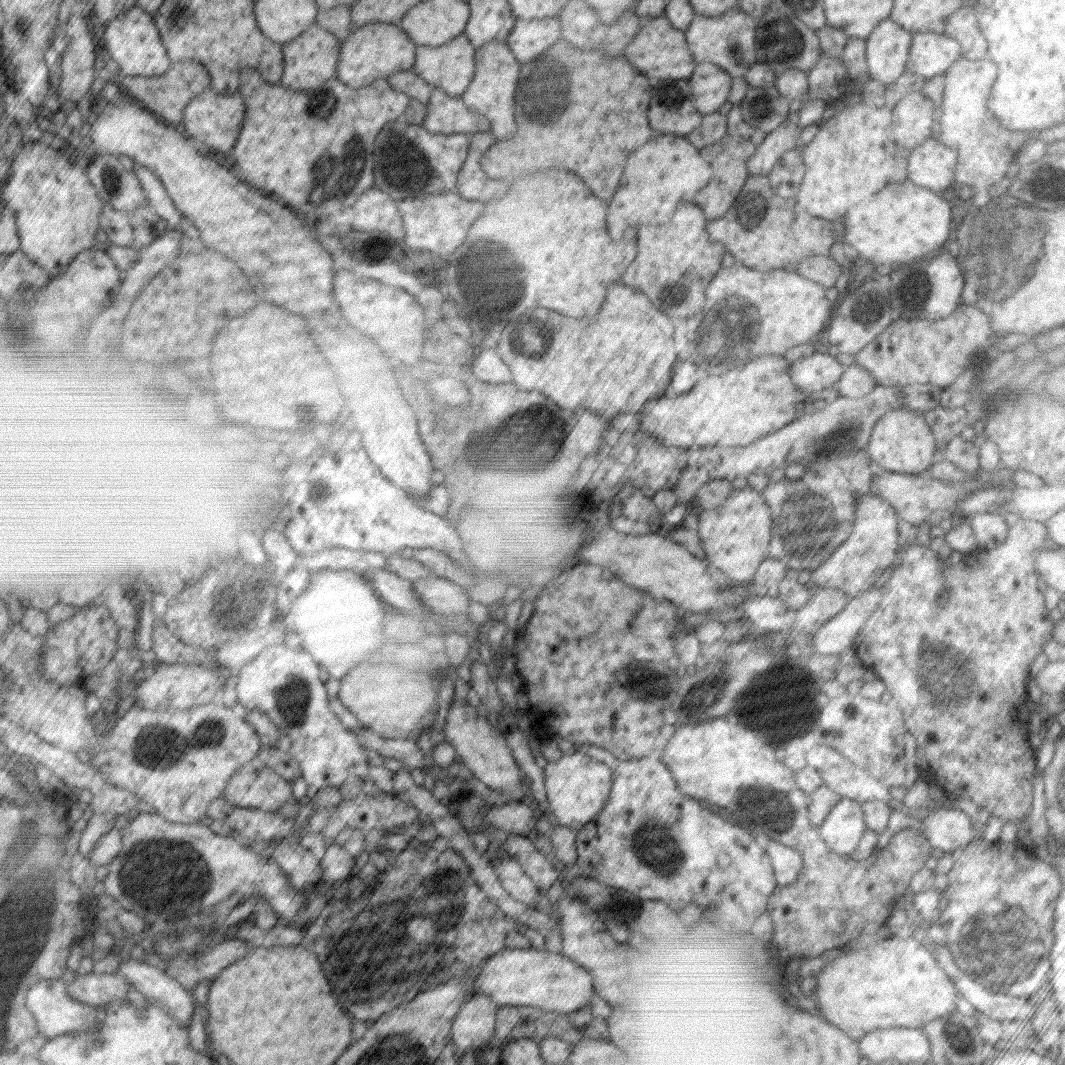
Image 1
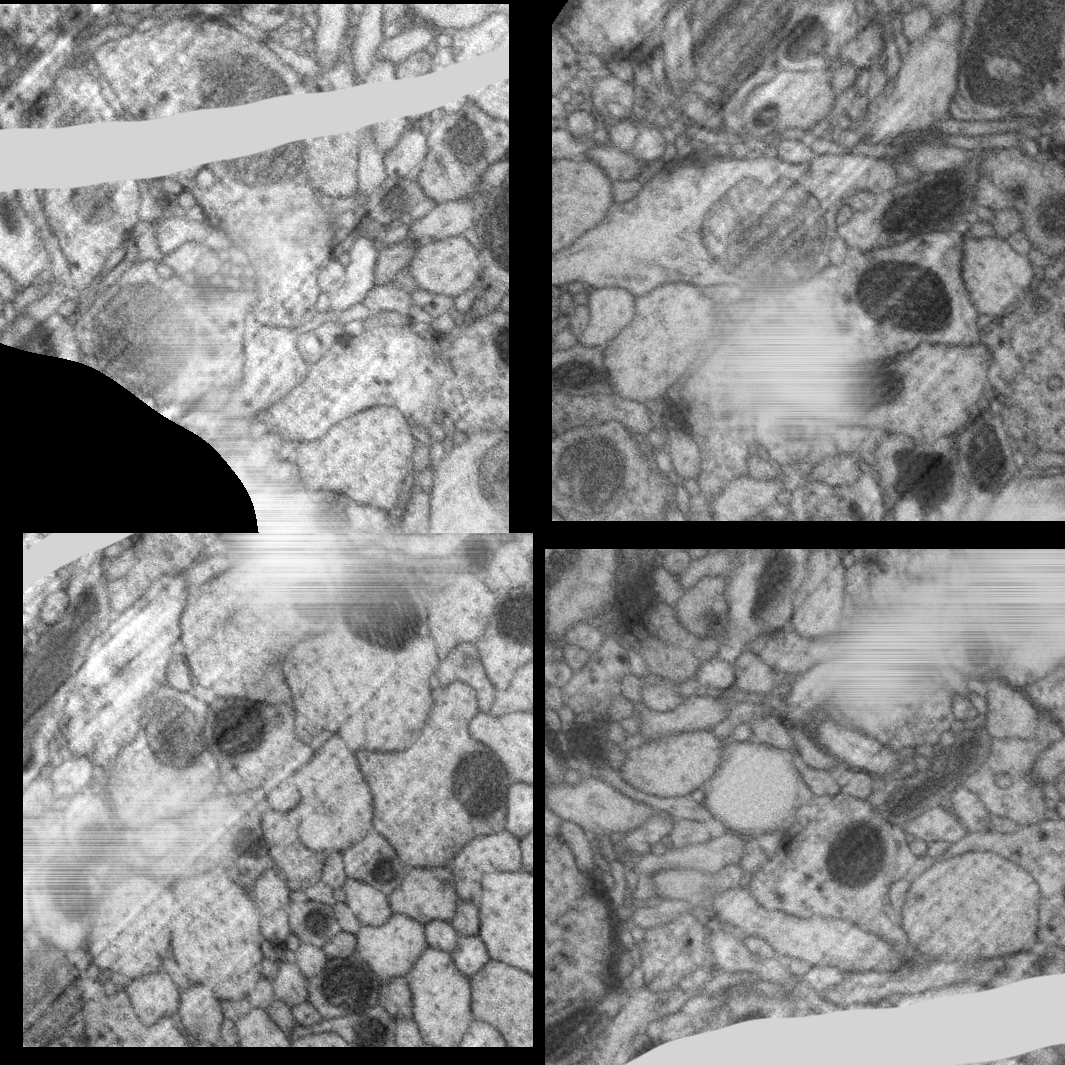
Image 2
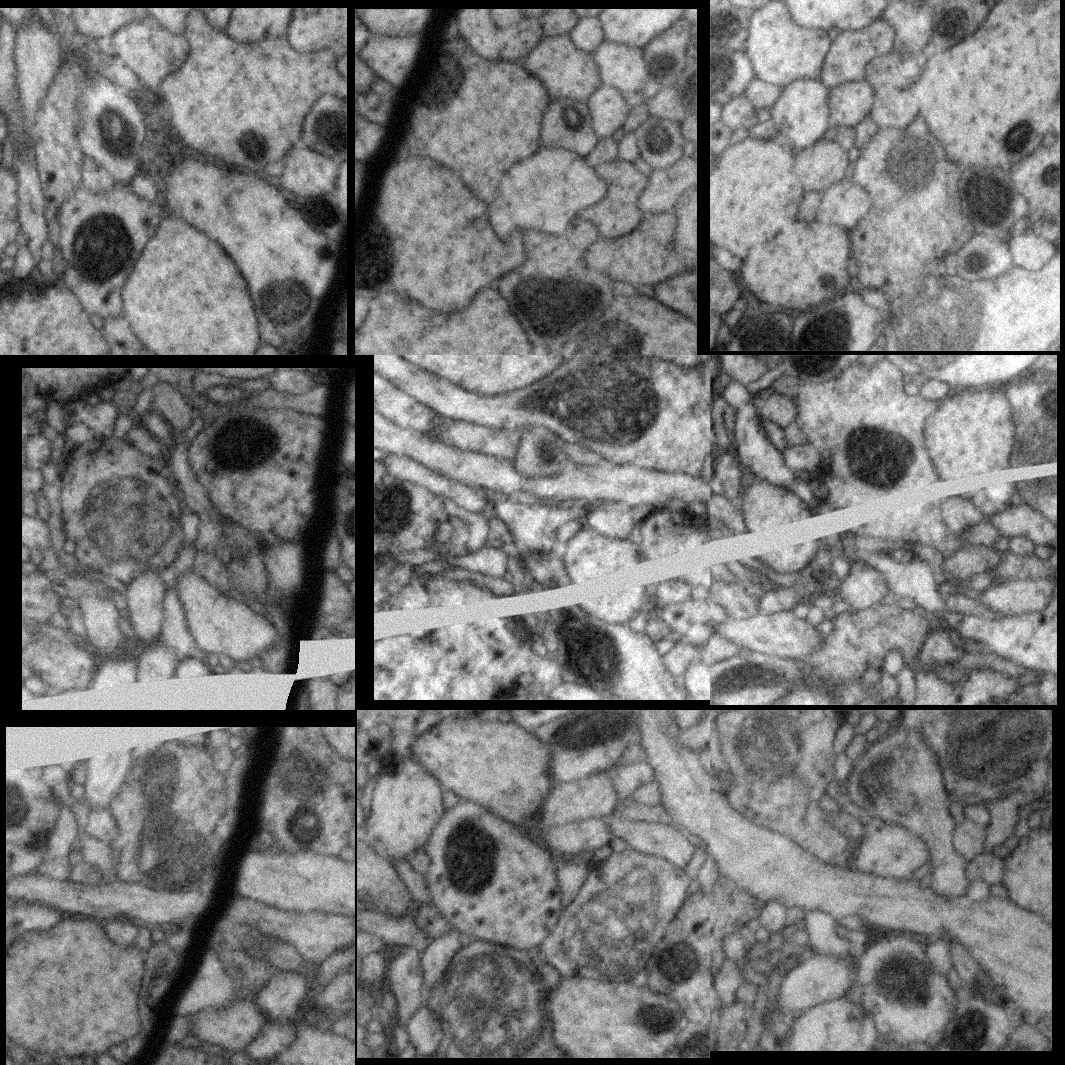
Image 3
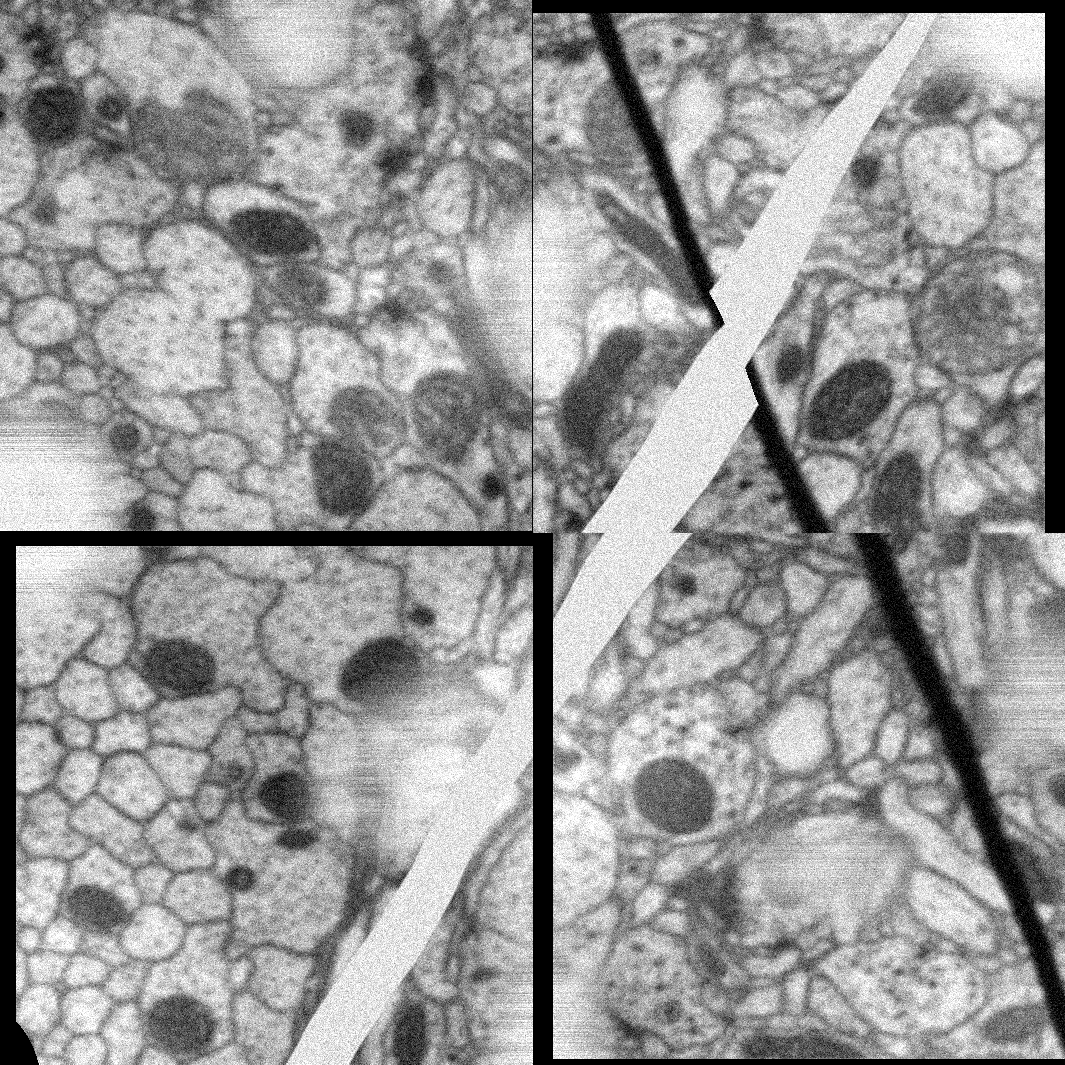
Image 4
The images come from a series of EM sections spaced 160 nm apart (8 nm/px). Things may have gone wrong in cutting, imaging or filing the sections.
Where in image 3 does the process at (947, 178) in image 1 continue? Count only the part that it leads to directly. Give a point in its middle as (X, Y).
(844, 204)

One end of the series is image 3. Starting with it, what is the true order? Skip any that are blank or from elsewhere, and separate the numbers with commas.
3, 4, 2, 1

